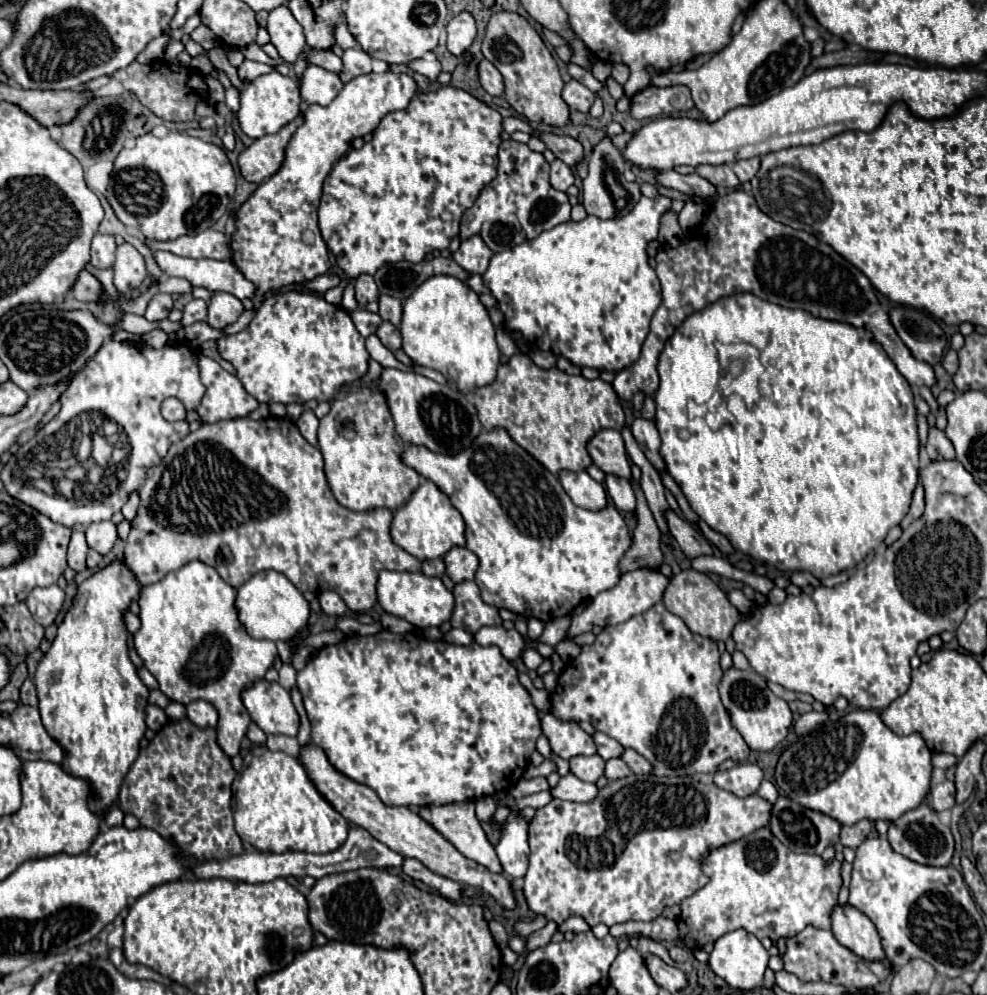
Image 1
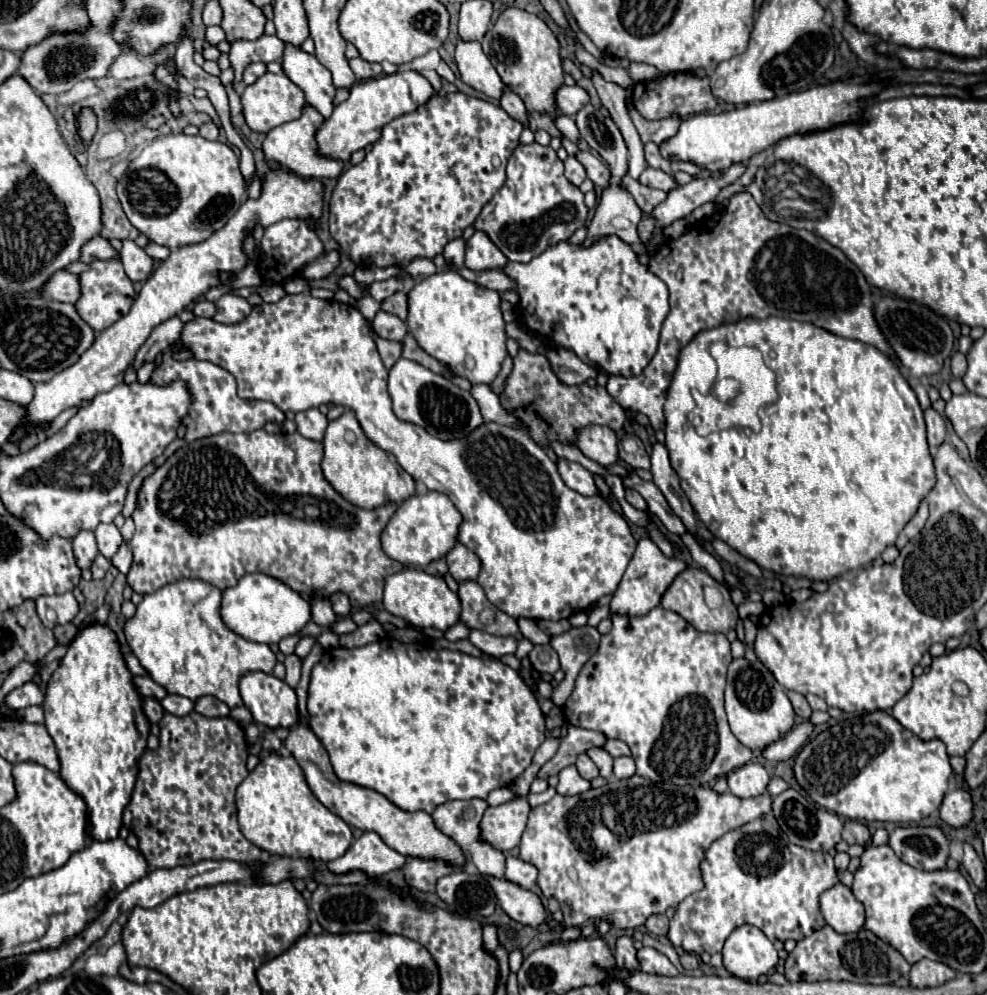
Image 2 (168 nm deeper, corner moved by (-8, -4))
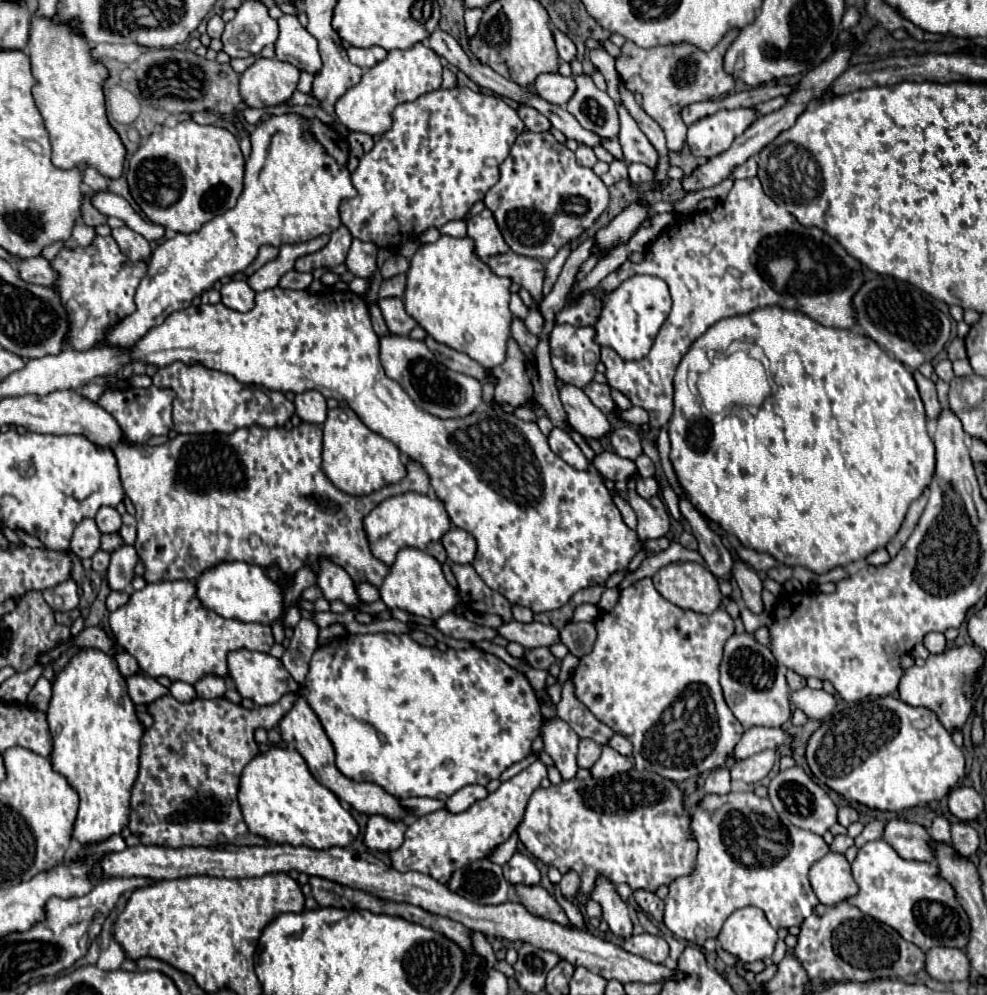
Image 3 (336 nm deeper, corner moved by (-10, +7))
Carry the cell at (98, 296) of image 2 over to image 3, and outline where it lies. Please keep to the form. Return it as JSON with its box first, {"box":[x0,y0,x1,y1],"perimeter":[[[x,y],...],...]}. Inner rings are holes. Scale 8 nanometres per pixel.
{"box":[49,235,147,351],"perimeter":[[[99,235],[91,241],[91,245],[87,245],[87,249],[63,247],[59,255],[49,263],[57,273],[55,285],[51,285],[51,289],[59,293],[63,303],[75,299],[87,311],[85,327],[73,339],[67,341],[67,345],[77,351],[87,351],[101,345],[105,339],[105,331],[135,311],[135,301],[133,301],[135,291],[139,281],[147,273],[145,261],[129,261],[119,251],[113,237],[99,237]]]}

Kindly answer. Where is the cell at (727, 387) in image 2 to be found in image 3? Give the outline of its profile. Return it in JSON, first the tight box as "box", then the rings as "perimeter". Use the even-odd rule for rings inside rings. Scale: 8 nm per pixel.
{"box":[669,307,935,575],"perimeter":[[[763,307],[755,309],[747,315],[735,315],[717,321],[713,327],[709,327],[691,347],[691,351],[683,356],[681,365],[677,367],[675,375],[675,411],[669,421],[669,439],[671,439],[671,463],[675,469],[675,475],[679,483],[685,487],[689,501],[697,511],[701,511],[707,519],[719,523],[725,533],[735,535],[745,547],[755,549],[759,553],[767,553],[775,557],[783,565],[799,565],[805,567],[817,575],[829,573],[835,567],[845,567],[853,561],[865,559],[869,553],[883,549],[899,531],[905,513],[909,505],[921,497],[923,489],[929,485],[933,471],[935,471],[935,447],[931,437],[927,435],[925,427],[925,409],[923,401],[919,397],[917,385],[913,381],[913,375],[905,369],[905,365],[897,359],[891,359],[875,341],[863,337],[859,331],[853,329],[833,329],[833,327],[823,327],[821,323],[813,321],[811,317],[799,313],[799,311],[787,311],[781,307]],[[733,341],[753,341],[759,345],[767,359],[771,361],[771,377],[769,380],[766,369],[763,365],[749,357],[743,351],[733,351],[726,355],[727,347]],[[708,350],[716,351],[716,357],[712,361],[707,356]],[[695,373],[695,382],[688,382],[689,375]],[[697,374],[697,375],[696,375]],[[829,377],[833,377],[833,383],[827,383]],[[771,383],[777,385],[777,393],[772,394]],[[770,399],[769,408],[771,413],[758,413],[764,403]],[[701,408],[707,410],[709,416],[719,416],[719,420],[713,422],[709,416],[704,416]]]}

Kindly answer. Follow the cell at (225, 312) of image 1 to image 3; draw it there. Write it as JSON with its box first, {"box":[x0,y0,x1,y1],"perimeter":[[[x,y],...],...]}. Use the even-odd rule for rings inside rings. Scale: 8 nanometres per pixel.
{"box":[221,281,255,311],"perimeter":[[[229,281],[221,287],[221,303],[235,311],[251,311],[255,307],[255,291],[247,285],[247,281]]]}

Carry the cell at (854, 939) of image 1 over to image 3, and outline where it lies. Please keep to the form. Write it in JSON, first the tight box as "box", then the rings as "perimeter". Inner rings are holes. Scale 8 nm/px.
{"box":[809,851,859,905],"perimeter":[[[829,851],[809,869],[809,881],[817,899],[825,905],[835,905],[857,895],[859,887],[851,877],[851,865],[845,855]]]}

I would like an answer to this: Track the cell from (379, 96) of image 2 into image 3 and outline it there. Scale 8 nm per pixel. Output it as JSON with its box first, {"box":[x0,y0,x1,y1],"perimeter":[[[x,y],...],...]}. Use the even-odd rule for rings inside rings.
{"box":[335,43,443,135],"perimeter":[[[417,43],[405,51],[399,51],[399,49],[389,51],[387,57],[379,65],[365,71],[359,85],[347,89],[347,93],[335,103],[337,119],[349,131],[383,135],[387,129],[391,129],[393,109],[399,103],[415,101],[419,95],[439,89],[443,81],[441,73],[443,73],[441,57],[423,43]]]}

